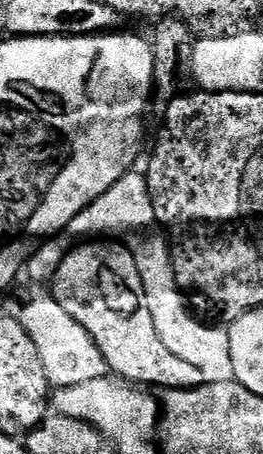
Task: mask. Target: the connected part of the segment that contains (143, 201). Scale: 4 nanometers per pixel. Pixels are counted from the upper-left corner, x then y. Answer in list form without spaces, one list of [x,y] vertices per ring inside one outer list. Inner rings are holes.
[[[125,172],[106,193],[94,200],[91,205],[72,219],[64,230],[65,235],[55,235],[46,239],[28,256],[24,266],[36,285],[47,284],[56,274],[61,262],[73,248],[72,241],[91,237],[111,237],[128,248],[135,257],[135,265],[142,280],[142,289],[146,298],[146,307],[154,320],[154,329],[158,337],[174,357],[182,357],[198,373],[202,373],[205,383],[230,383],[234,380],[234,360],[230,357],[230,337],[227,330],[215,331],[196,321],[190,314],[184,301],[183,290],[174,277],[171,246],[167,236],[159,231],[154,213],[153,201],[149,196],[148,180],[145,174]],[[66,236],[72,240],[69,241]],[[81,238],[81,239],[80,239]]]

